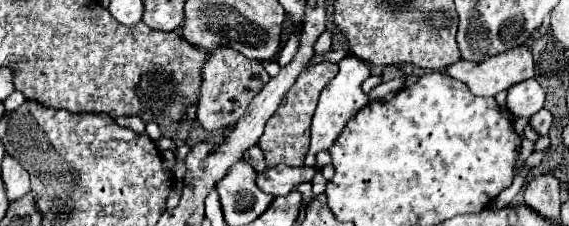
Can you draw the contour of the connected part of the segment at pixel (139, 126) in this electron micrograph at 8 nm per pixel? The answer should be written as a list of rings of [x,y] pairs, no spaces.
[[[131,116],[131,118],[117,118],[115,122],[117,122],[119,126],[123,126],[123,128],[133,130],[135,134],[143,134],[143,132],[145,132],[145,122],[143,122],[141,118],[135,118],[135,116]]]

